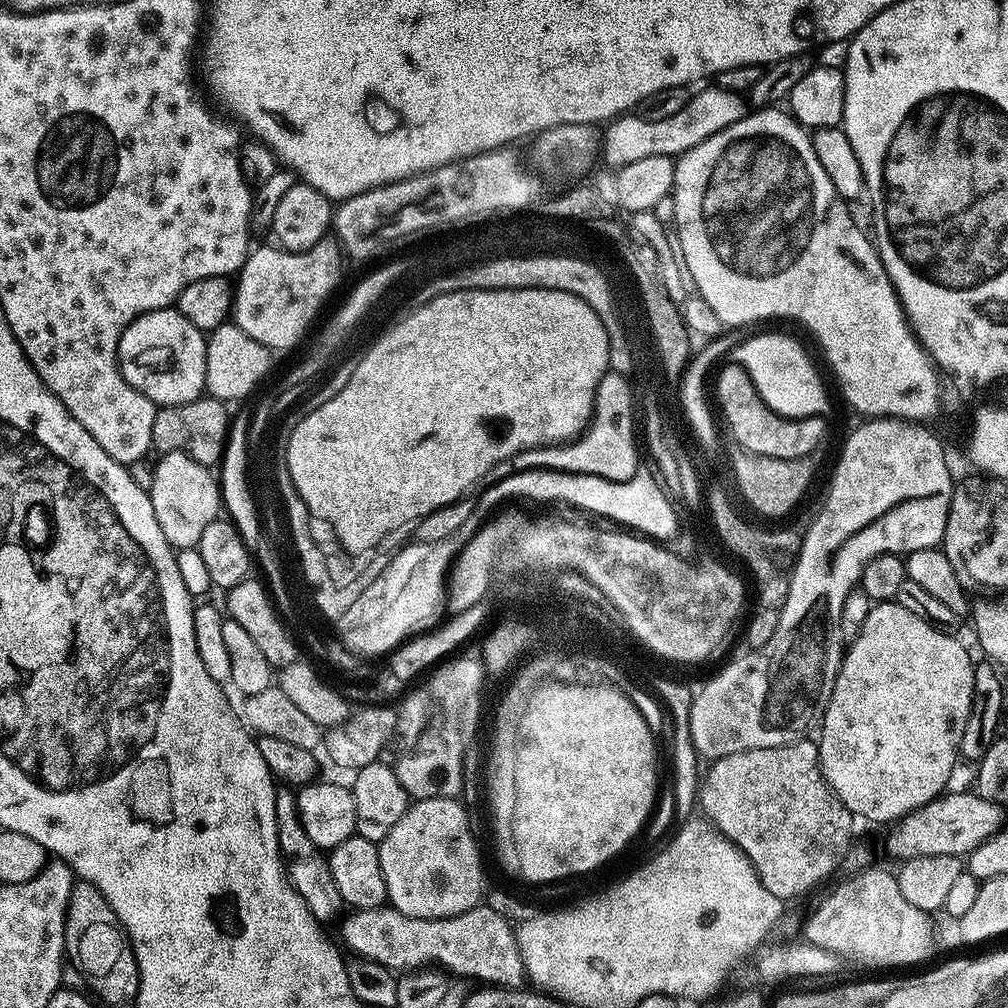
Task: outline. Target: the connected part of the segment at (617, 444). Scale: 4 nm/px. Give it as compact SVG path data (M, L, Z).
M607 371L600 380L596 391L596 406L594 417L590 422L590 429L580 439L567 443L565 446L541 446L522 450L511 460L514 464L514 471L518 472L522 472L522 464L526 465L528 469L532 469L532 462L536 462L536 469L538 469L538 460L550 460L550 462L554 462L554 469L562 464L562 472L579 472L582 476L601 476L607 480L630 480L634 470L638 467L636 440L638 440L637 433L629 429L628 390L622 380L618 379L617 376L610 375Z

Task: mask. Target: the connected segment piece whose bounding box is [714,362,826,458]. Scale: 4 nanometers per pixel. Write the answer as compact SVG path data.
M733 362L727 364L716 376L714 400L719 415L746 452L770 458L808 458L825 443L823 415L794 418L776 413L763 401L747 369Z

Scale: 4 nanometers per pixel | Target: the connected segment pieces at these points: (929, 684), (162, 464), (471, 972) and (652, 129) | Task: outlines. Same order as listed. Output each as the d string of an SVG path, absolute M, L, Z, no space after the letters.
M880 602L868 611L868 617L860 627L860 633L849 643L852 644L849 648L847 645L840 661L840 672L836 675L832 697L819 725L821 728L818 747L820 770L824 773L824 780L831 786L833 794L852 811L853 817L865 816L868 820L896 822L916 808L929 804L947 789L950 770L954 770L961 755L960 740L963 737L963 731L967 728L968 715L972 712L972 696L975 690L974 660L968 657L967 650L958 641L956 636L938 634L938 630L926 626L926 622L920 621L915 614L910 614L910 610L902 610L902 606L894 602Z
M165 452L159 459L154 464L156 473L150 493L158 526L162 526L162 534L166 534L173 549L195 549L202 538L202 530L221 515L221 485L205 465L184 452Z
M391 906L356 910L351 915L344 924L344 940L353 948L351 951L393 970L439 966L453 977L469 976L483 982L488 976L496 978L498 956L506 958L506 948L516 945L513 925L487 906L477 906L441 920L410 918Z
M715 86L704 88L700 93L689 95L686 106L678 110L670 118L662 118L658 122L643 120L638 114L624 114L613 119L607 125L606 140L616 147L617 165L623 166L630 162L638 162L638 158L651 156L671 156L679 158L684 153L698 146L706 138L718 134L724 128L729 128L734 122L747 116L750 105L745 97L738 92L722 90Z

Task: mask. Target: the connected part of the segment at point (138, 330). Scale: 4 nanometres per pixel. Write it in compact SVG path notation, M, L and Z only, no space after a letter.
M175 307L159 308L139 316L120 339L120 373L157 406L185 404L201 399L206 385L205 333Z

